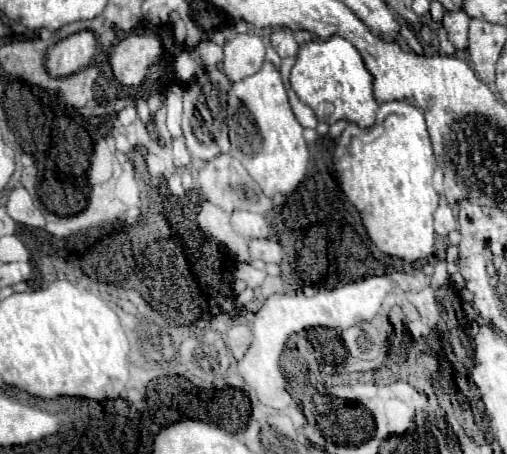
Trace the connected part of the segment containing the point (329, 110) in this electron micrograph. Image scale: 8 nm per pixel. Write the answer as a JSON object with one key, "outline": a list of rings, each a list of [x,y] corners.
{"outline":[[[342,36],[306,42],[298,52],[296,64],[290,74],[290,86],[294,88],[298,98],[314,110],[318,122],[334,124],[346,118],[360,128],[368,128],[376,122],[378,102],[374,98],[372,84],[374,78],[366,68],[360,52]]]}

